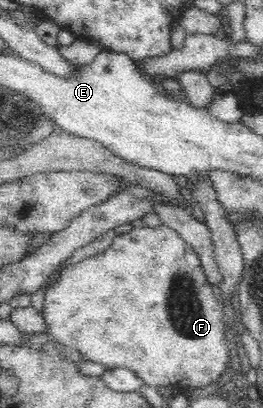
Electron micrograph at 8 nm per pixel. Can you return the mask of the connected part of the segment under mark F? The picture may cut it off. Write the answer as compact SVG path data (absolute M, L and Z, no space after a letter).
M161 224L158 228L132 227L124 234L116 234L113 244L102 254L93 255L86 259L67 266L60 272L59 279L54 285L45 290L43 298L42 316L46 321L46 332L53 342L63 349L71 352L77 358L84 358L92 362L103 364L107 369L129 368L142 377L144 384L157 389L176 386L178 388L198 388L206 386L219 379L229 363L229 348L224 338L225 320L223 311L216 301L214 290L207 282L205 270L202 268L201 260L182 236L173 228Z

